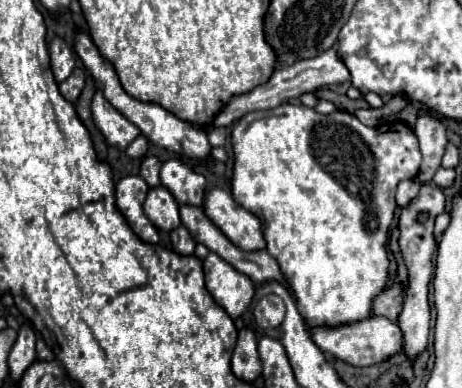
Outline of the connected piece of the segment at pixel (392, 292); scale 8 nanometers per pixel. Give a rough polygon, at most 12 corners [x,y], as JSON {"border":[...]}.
{"border":[[405,286],[385,288],[373,302],[373,316],[397,320]]}

